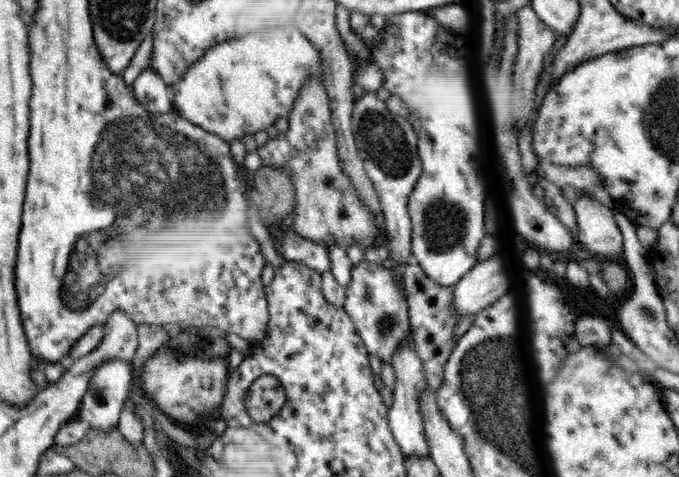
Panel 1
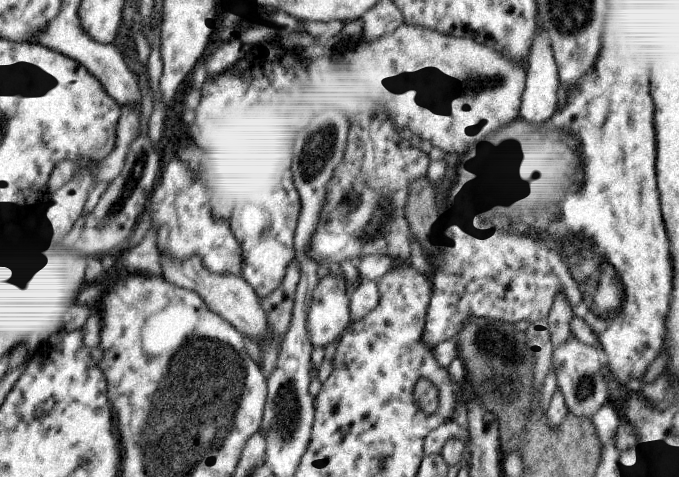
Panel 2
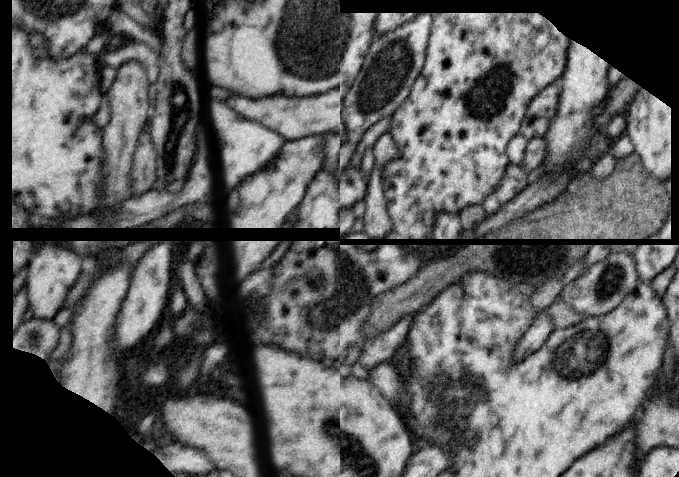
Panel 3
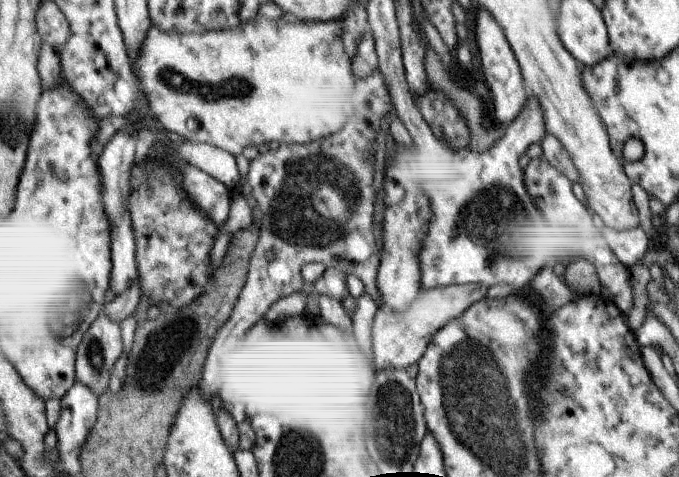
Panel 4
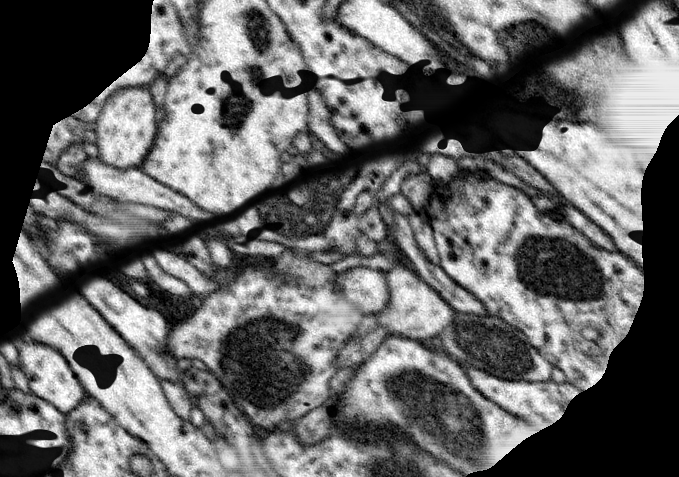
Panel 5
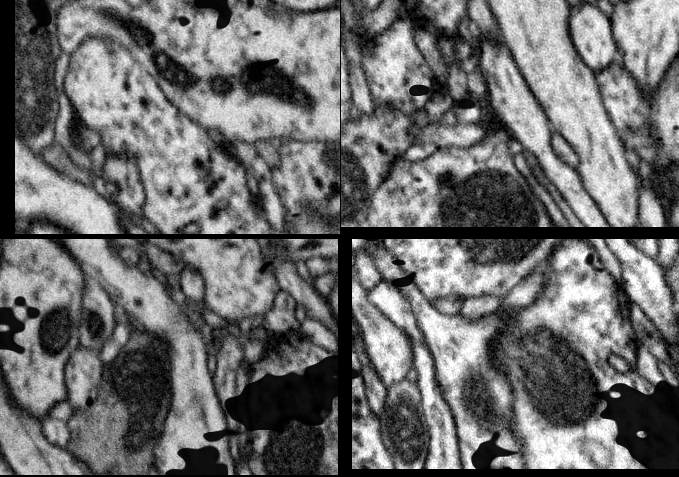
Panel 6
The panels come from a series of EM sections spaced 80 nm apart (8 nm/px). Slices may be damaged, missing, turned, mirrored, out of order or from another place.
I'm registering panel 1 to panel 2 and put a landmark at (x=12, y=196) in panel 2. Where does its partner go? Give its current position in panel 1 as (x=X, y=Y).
(x=649, y=199)

